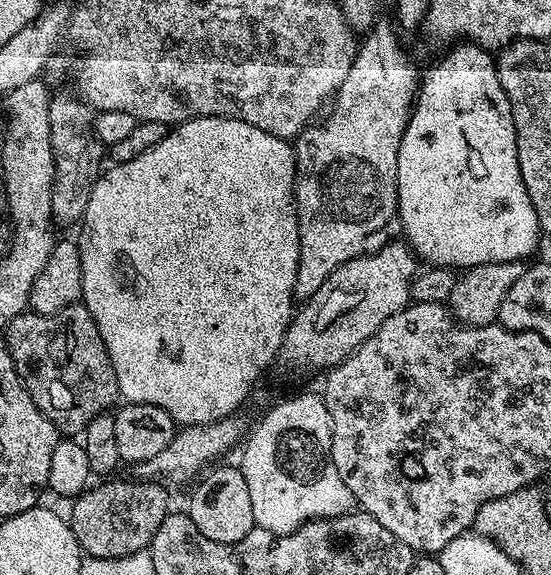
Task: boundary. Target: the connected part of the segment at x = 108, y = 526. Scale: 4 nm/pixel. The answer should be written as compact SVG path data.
M110 478L105 482L98 482L98 485L95 483L87 487L86 491L71 503L74 505L70 508L70 514L68 513L68 521L72 533L76 536L76 542L84 542L88 549L96 546L98 552L106 554L106 559L116 559L149 549L156 530L160 530L160 522L164 522L171 507L170 500L166 497L167 485L157 479L114 479L118 478Z

